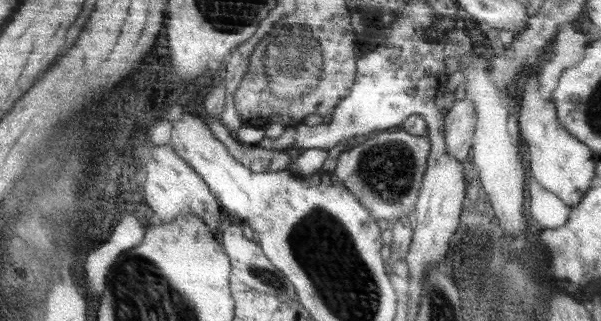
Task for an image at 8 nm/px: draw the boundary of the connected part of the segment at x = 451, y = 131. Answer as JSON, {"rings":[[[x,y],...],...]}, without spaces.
{"rings":[[[468,98],[456,100],[446,114],[442,138],[448,154],[458,158],[464,166],[474,146],[474,130],[476,130],[476,110],[470,106]]]}

